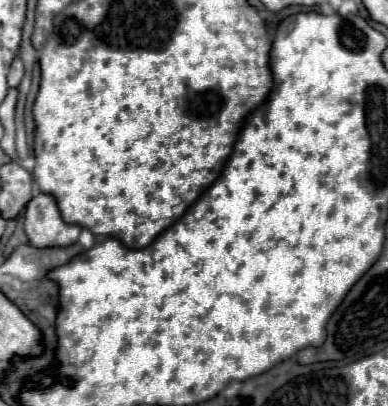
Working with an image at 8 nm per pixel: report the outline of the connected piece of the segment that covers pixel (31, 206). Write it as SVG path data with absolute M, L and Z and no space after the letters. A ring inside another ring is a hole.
M38 193L30 199L24 213L24 229L34 247L72 245L82 231L80 225L70 225L62 219L58 203L48 193Z

